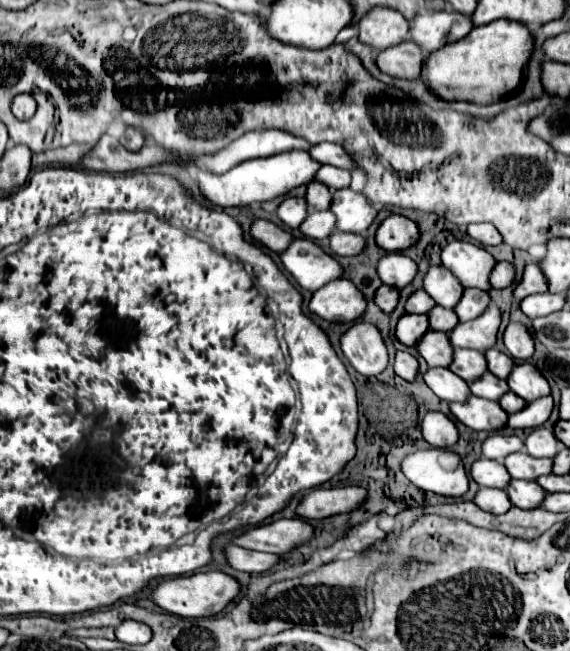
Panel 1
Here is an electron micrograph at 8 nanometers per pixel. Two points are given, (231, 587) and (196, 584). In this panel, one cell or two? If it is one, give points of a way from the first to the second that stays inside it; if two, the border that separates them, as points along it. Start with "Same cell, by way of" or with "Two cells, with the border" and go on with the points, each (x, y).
Same cell, by way of (219, 583)

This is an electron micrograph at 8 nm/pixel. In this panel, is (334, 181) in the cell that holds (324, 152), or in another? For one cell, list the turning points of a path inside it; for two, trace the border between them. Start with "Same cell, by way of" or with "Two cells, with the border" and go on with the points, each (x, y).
Two cells, with the border (321, 165), (333, 165), (334, 167), (344, 168), (351, 171)

